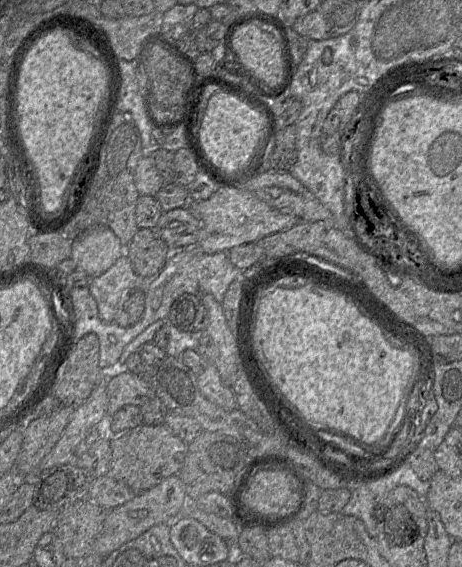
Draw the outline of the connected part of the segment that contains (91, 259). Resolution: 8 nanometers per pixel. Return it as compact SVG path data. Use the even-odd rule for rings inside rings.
M106 226L87 229L76 239L72 240L71 258L76 264L76 269L84 271L91 278L102 275L123 254L124 247L119 238Z

